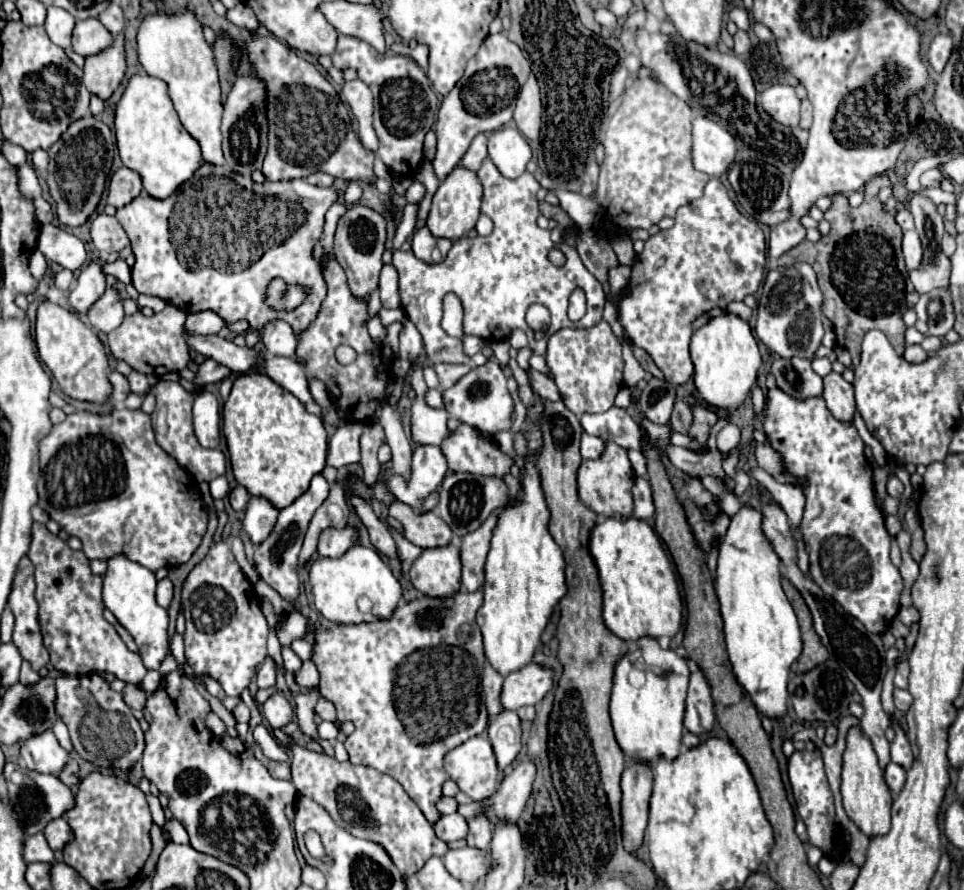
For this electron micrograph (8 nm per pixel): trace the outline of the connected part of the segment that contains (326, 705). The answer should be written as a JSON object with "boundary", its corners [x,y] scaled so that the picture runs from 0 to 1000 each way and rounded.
{"boundary":[[[333,783],[333,785],[329,788],[327,799],[333,803],[333,808],[335,808],[335,810],[341,810],[341,812],[348,812],[350,817],[354,817],[354,812],[350,810],[348,794],[345,794],[345,790],[343,790],[343,788],[339,788],[339,785],[335,785],[335,783]]]}

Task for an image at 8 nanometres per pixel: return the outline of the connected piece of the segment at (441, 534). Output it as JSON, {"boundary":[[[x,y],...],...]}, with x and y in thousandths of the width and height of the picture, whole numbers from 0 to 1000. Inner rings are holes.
{"boundary":[[[408,563],[404,567],[404,579],[416,588],[420,606],[437,617],[468,610],[470,599],[466,597],[466,590],[455,579],[451,579],[451,574],[430,576],[428,570]]]}

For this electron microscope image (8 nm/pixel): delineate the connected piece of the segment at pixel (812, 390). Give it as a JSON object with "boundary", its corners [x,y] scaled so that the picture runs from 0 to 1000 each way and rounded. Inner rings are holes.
{"boundary":[[[808,401],[802,406],[800,419],[806,435],[827,448],[837,448],[854,442],[854,426],[841,415],[837,403],[823,401],[816,406]]]}

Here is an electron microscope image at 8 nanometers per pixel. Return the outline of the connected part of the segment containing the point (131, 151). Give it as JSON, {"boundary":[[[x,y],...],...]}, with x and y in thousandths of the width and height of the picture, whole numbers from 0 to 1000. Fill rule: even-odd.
{"boundary":[[[152,82],[136,87],[119,122],[119,156],[128,185],[144,194],[148,212],[161,224],[173,224],[211,185],[206,161],[190,145],[167,89]]]}

